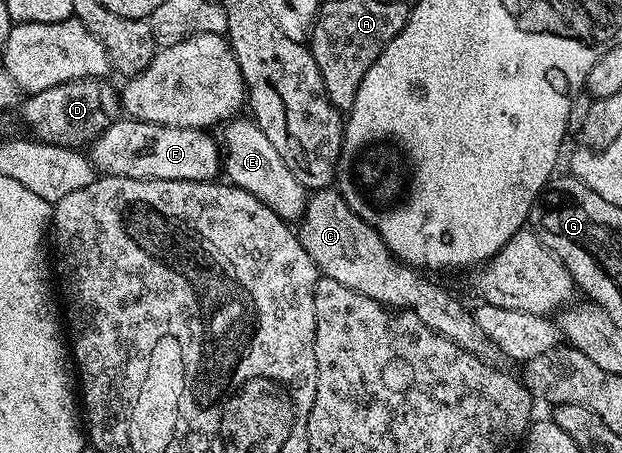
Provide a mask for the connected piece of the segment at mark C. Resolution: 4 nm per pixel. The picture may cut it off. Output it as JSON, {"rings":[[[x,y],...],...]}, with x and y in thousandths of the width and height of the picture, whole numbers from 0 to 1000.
{"rings":[[[506,419],[494,437],[492,470],[482,486],[482,499],[476,510],[479,530],[523,614],[547,620],[547,629],[559,629],[559,638],[585,647],[585,656],[598,656],[619,678],[659,687],[701,735],[720,744],[743,770],[752,770],[752,779],[778,795],[796,781],[794,755],[783,744],[778,726],[772,726],[772,717],[765,717],[752,678],[749,687],[748,673],[733,653],[690,625],[675,609],[680,605],[670,603],[648,574],[633,570],[614,521],[550,442],[542,419]]]}

